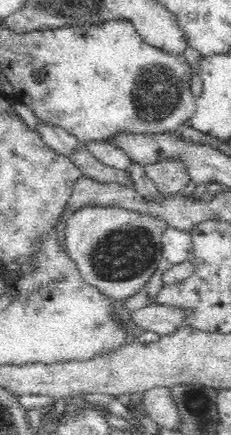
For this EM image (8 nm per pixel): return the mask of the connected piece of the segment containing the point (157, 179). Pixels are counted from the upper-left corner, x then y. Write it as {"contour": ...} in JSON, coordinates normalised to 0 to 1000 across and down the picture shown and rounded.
{"contour":[[[697,366],[667,372],[645,382],[641,398],[706,448],[779,446],[823,416],[818,393],[775,366]]]}

